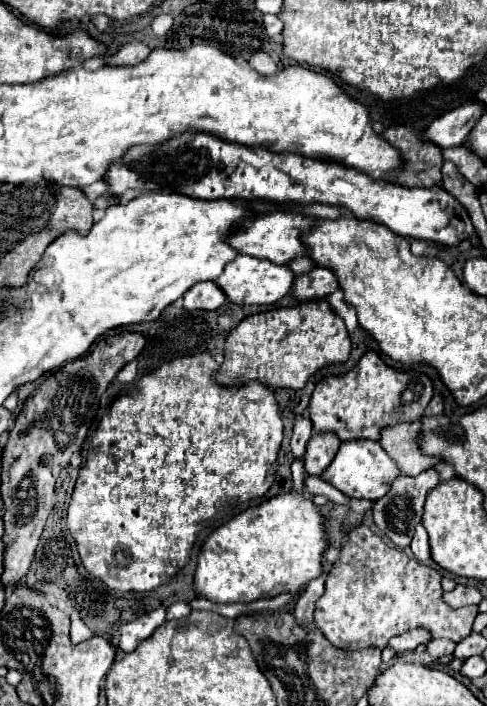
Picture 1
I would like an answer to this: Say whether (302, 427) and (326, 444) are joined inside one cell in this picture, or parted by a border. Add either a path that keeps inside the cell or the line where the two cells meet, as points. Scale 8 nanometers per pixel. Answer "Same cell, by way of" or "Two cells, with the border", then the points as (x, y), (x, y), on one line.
Two cells, with the border (303, 460), (308, 441), (313, 437), (314, 433)

